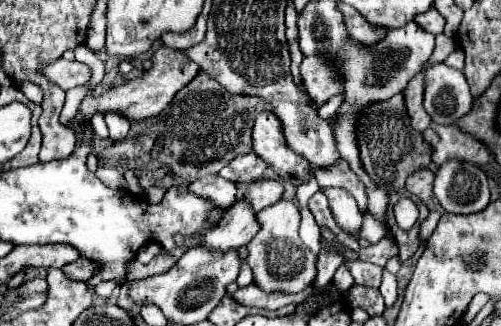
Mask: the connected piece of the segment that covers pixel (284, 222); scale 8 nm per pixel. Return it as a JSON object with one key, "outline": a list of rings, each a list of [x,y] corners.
{"outline":[[[282,199],[276,205],[270,205],[258,213],[260,231],[256,237],[246,245],[248,247],[248,265],[254,271],[254,283],[266,293],[302,293],[314,283],[316,277],[316,255],[300,241],[298,227],[300,227],[300,213],[298,207]]]}

